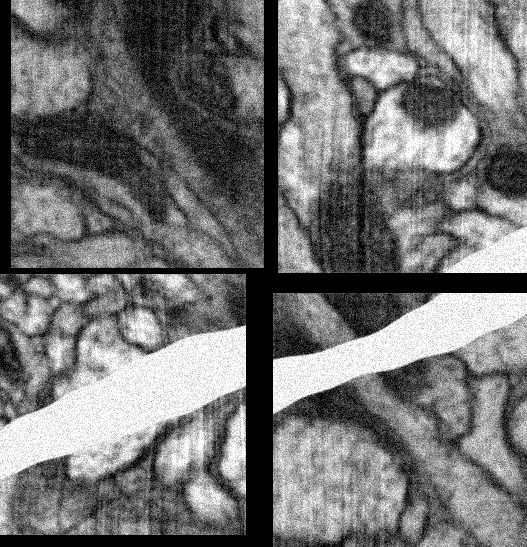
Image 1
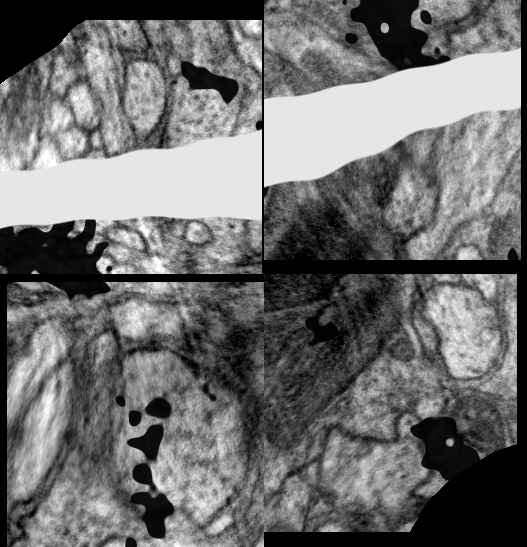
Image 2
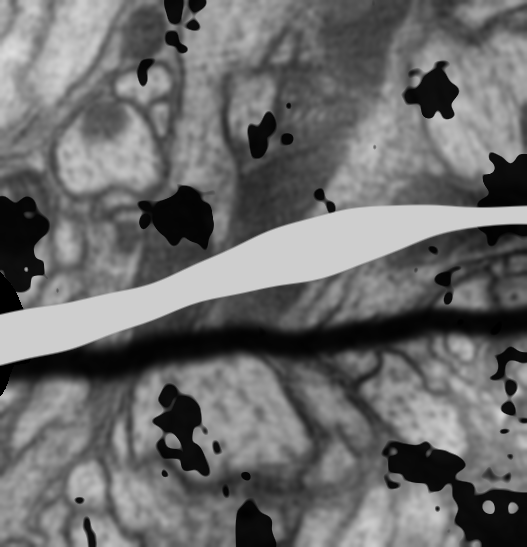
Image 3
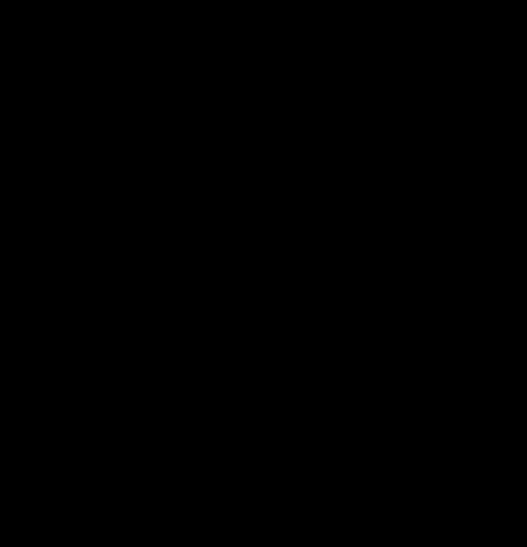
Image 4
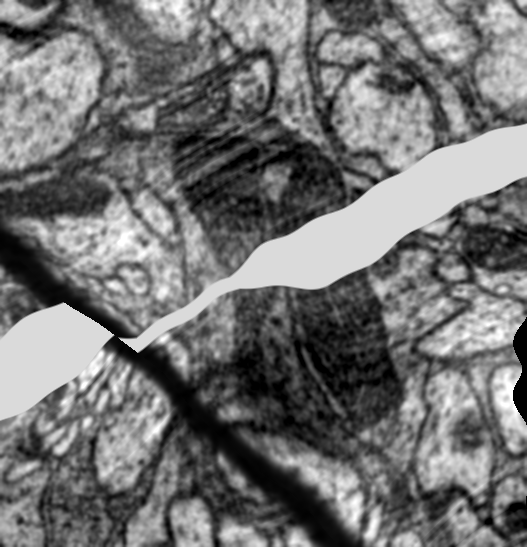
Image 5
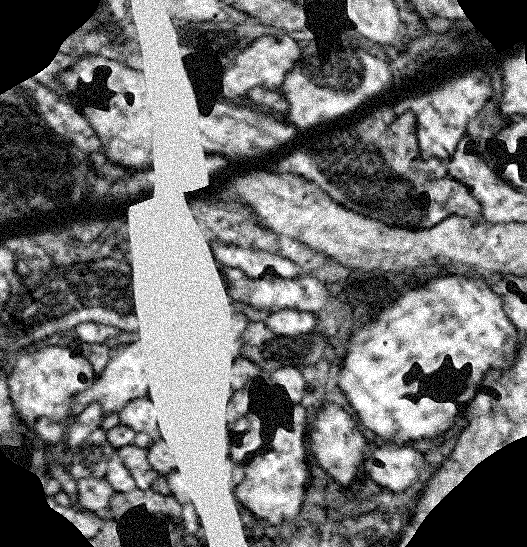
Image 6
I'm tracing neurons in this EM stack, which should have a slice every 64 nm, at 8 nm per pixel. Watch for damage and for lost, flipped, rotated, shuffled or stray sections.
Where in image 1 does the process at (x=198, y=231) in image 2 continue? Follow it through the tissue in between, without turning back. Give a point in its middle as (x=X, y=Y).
(x=120, y=214)

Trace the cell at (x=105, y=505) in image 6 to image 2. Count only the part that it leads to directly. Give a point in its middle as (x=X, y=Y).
(x=65, y=73)

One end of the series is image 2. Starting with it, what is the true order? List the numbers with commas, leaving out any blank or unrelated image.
2, 5, 3, 1, 6

